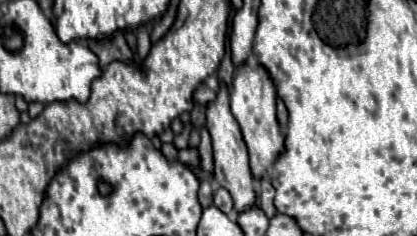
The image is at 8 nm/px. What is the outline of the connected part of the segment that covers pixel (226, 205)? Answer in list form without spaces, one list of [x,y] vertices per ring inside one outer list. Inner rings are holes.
[[[219,187],[217,191],[215,191],[215,195],[213,195],[213,201],[215,201],[215,205],[225,213],[225,215],[229,215],[229,217],[235,217],[235,209],[233,209],[233,199],[231,199],[231,195],[229,195],[229,191],[227,189],[223,189],[223,187]]]

